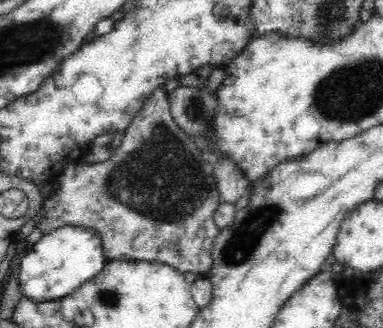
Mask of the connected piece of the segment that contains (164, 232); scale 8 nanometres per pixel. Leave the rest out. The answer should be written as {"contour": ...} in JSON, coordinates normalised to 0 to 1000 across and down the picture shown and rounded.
{"contour":[[[410,265],[379,308],[371,332],[347,357],[342,378],[326,393],[316,412],[319,436],[305,454],[298,457],[290,479],[274,494],[253,494],[232,500],[206,494],[206,500],[180,503],[157,530],[151,549],[149,579],[136,588],[115,595],[107,616],[107,637],[86,668],[86,701],[97,698],[117,710],[136,704],[146,695],[159,695],[170,683],[191,689],[222,689],[240,695],[245,707],[266,732],[266,753],[272,777],[279,790],[308,796],[389,796],[436,805],[444,814],[460,817],[467,829],[509,829],[522,845],[535,845],[546,817],[551,817],[551,753],[556,732],[574,704],[572,692],[556,677],[556,646],[567,634],[567,616],[574,610],[574,591],[567,573],[564,543],[559,534],[559,503],[548,482],[527,460],[499,424],[499,412],[480,405],[452,369],[446,341],[441,341],[439,287],[431,280],[428,265]]]}

